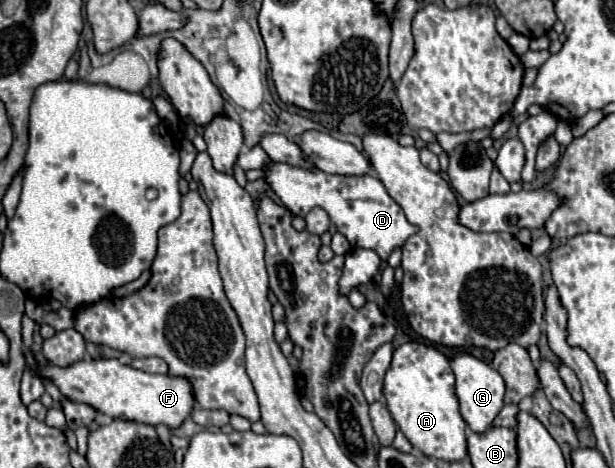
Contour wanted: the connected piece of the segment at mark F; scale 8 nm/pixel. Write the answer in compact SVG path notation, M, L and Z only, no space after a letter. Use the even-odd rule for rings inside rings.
M117 359L101 361L79 361L69 367L53 367L49 363L39 363L39 373L53 379L59 391L71 401L91 405L99 413L105 413L113 419L127 417L135 423L147 425L167 425L169 429L179 429L185 419L191 417L195 407L193 385L187 377L177 375L153 375L139 371L131 365L123 365Z

